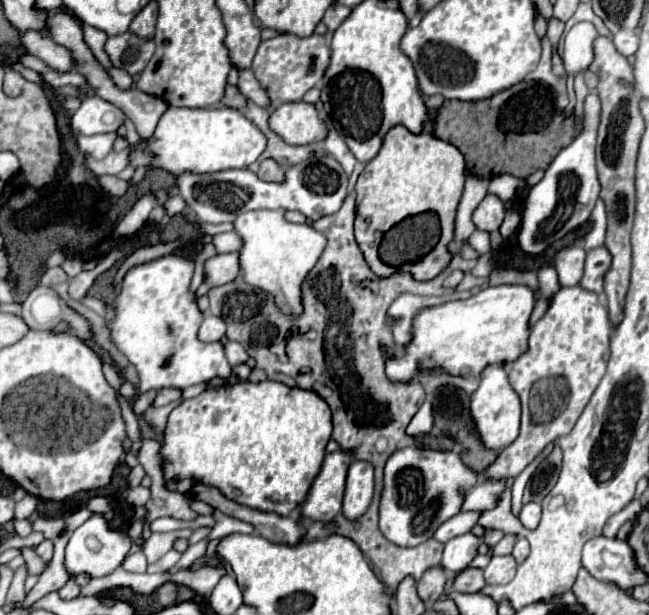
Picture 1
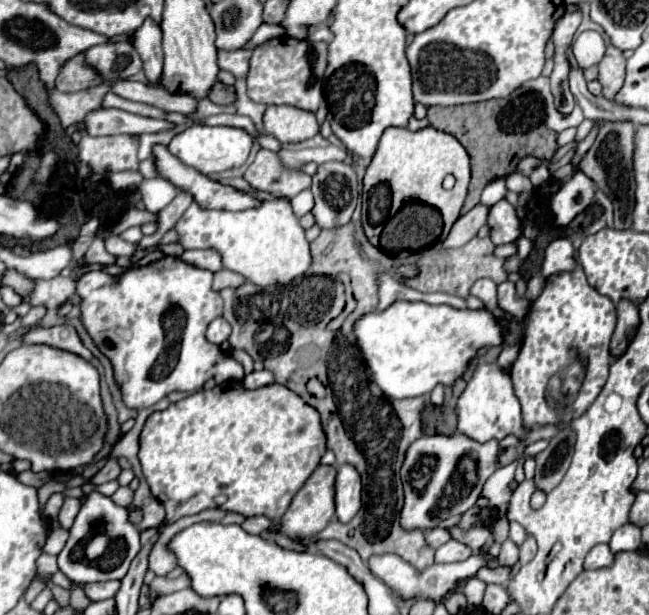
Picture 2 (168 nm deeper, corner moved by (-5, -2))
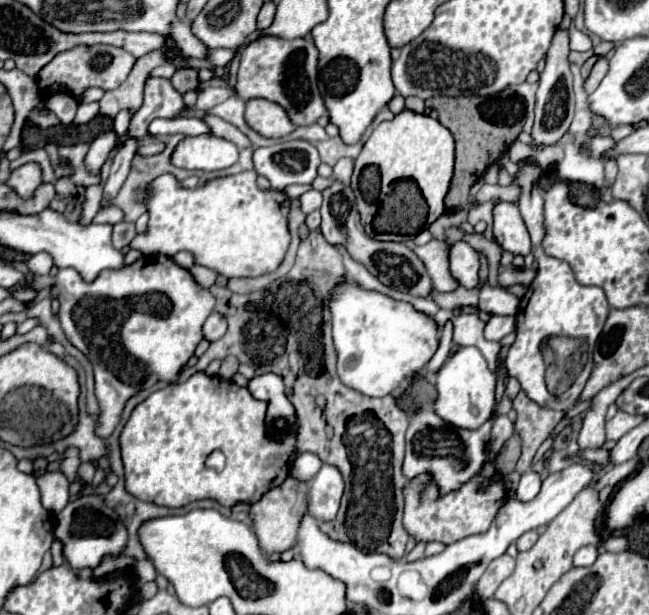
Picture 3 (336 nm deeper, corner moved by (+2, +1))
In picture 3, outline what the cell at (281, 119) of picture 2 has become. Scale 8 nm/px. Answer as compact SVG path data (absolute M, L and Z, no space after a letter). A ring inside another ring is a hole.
M255 98L247 102L245 110L247 124L265 138L281 138L295 130L295 124L289 120L287 112L275 102Z

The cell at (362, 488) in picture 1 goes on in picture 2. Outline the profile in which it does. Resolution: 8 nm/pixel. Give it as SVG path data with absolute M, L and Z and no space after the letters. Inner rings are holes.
M340 465L334 483L334 503L336 503L336 519L340 523L348 523L360 509L362 499L362 483L360 475L352 465Z

